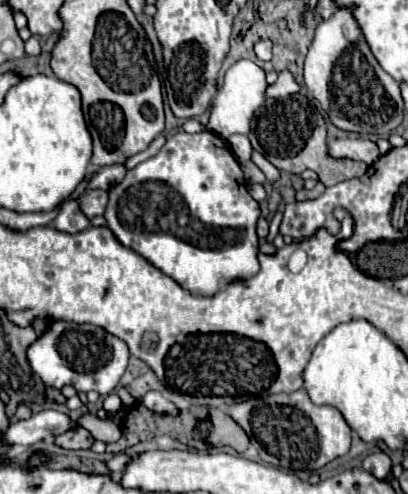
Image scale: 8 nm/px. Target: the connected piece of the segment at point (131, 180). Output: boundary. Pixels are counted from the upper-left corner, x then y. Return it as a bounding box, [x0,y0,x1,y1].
[105,131,259,295]

